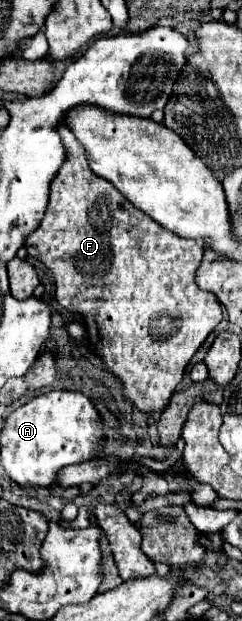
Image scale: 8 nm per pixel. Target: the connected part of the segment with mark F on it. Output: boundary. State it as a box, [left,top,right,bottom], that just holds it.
[26,127,222,413]

